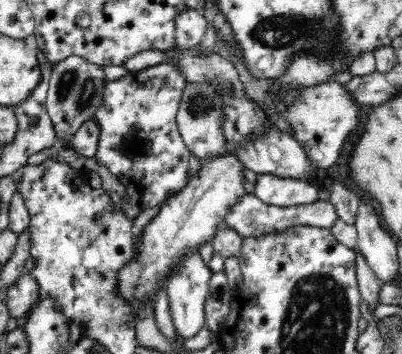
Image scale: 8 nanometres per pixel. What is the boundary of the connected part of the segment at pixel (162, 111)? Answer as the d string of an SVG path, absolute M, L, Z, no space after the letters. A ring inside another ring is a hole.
M164 62L160 65L156 65L154 67L147 67L146 69L135 71L132 73L126 74L124 77L120 79L106 81L106 85L104 85L104 97L102 97L101 105L96 109L96 113L94 114L93 120L96 122L97 129L99 130L98 141L97 141L97 150L93 155L94 159L96 159L96 163L98 165L102 165L102 167L108 168L108 170L116 175L120 180L120 183L124 185L124 189L126 189L126 193L124 193L124 197L120 199L120 203L113 203L113 209L119 209L130 221L134 222L138 217L140 217L140 213L144 213L146 209L152 209L152 207L158 207L168 195L172 195L172 192L175 192L177 188L181 188L186 180L189 178L188 174L190 173L190 165L189 159L191 156L191 151L188 146L186 146L186 142L182 139L178 124L177 124L177 111L179 108L180 96L186 85L186 74L182 70L180 70L180 62Z

